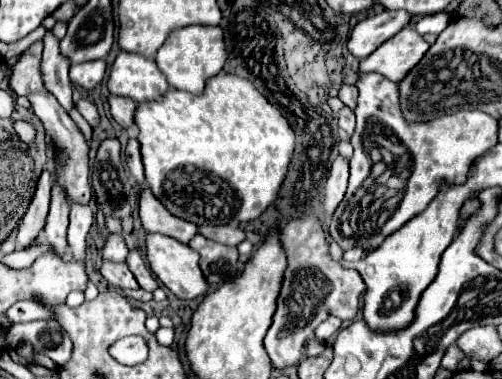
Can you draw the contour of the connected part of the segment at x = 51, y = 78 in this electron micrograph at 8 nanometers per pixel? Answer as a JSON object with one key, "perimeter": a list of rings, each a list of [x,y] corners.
{"perimeter":[[[51,31],[45,33],[43,45],[43,81],[47,89],[57,97],[57,101],[69,111],[73,107],[73,89],[69,79],[71,61],[59,51],[59,39]]]}

